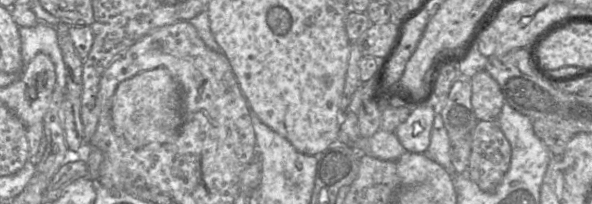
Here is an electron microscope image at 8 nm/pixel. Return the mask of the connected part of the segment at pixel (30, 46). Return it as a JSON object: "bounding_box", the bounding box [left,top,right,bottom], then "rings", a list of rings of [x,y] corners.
{"bounding_box":[19,22,66,87],"rings":[[[39,22],[33,27],[19,27],[21,54],[26,66],[38,53],[50,57],[56,73],[56,86],[65,87],[66,68],[58,45],[57,30],[54,26]]]}

